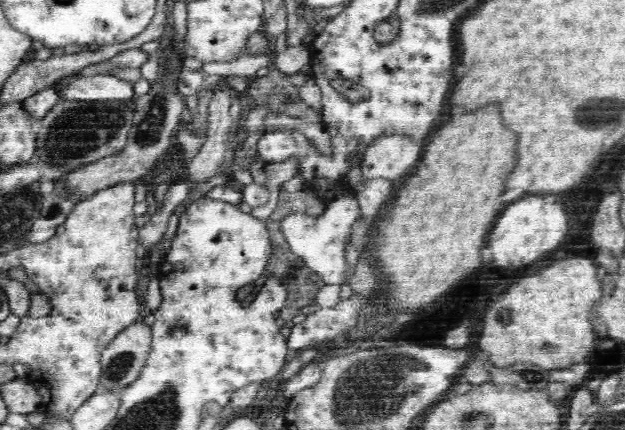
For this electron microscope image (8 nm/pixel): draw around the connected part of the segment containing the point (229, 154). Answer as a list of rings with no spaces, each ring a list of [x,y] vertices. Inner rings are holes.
[[[223,78],[223,80],[213,90],[214,95],[211,97],[208,106],[207,127],[204,131],[206,136],[205,142],[200,147],[197,156],[195,156],[195,158],[185,166],[187,167],[187,174],[189,174],[188,197],[184,202],[185,207],[188,207],[191,203],[196,201],[193,194],[195,194],[195,186],[197,186],[197,184],[207,182],[211,176],[222,175],[221,172],[232,172],[231,175],[233,176],[233,179],[237,180],[244,186],[254,182],[250,170],[243,170],[243,168],[237,165],[235,149],[232,147],[235,144],[235,141],[230,134],[232,119],[231,114],[229,113],[229,107],[231,106],[230,94],[232,91],[231,86],[225,78]]]

